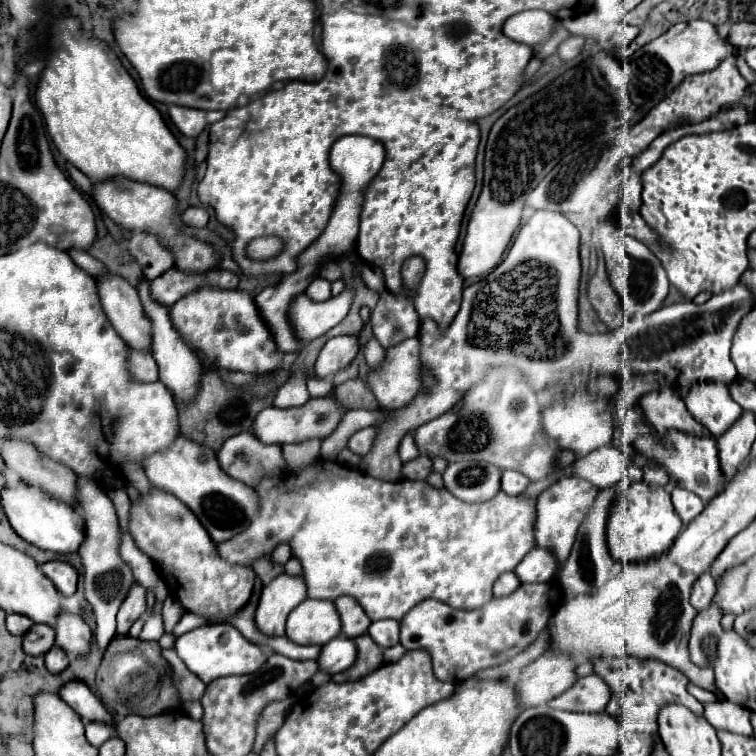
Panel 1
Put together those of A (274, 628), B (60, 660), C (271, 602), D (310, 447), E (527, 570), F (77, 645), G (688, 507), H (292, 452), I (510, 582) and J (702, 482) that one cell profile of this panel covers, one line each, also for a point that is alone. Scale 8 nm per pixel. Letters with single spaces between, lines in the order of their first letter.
A C
B
D H
E
F
G
I
J

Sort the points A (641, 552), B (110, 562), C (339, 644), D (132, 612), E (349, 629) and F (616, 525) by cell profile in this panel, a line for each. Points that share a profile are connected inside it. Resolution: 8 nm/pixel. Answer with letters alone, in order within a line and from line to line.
A F
B
C
D
E

